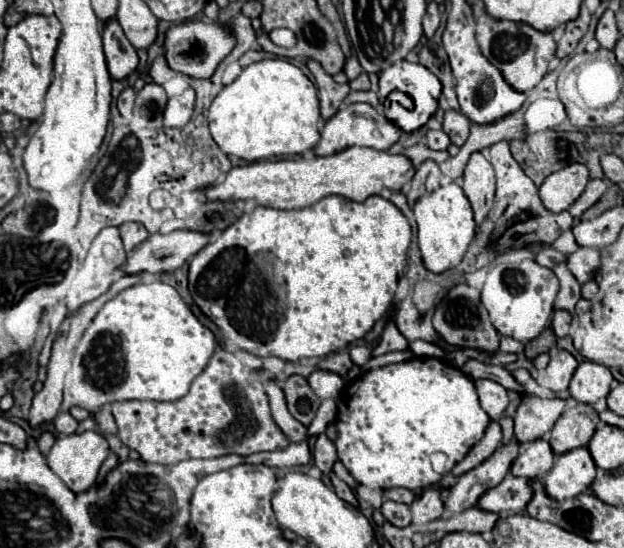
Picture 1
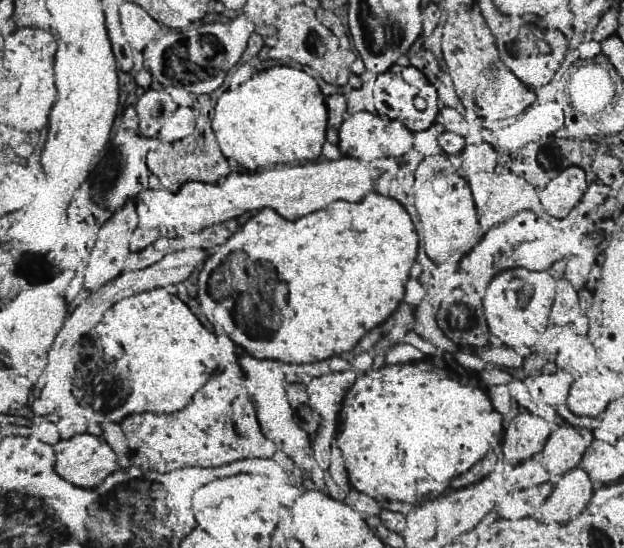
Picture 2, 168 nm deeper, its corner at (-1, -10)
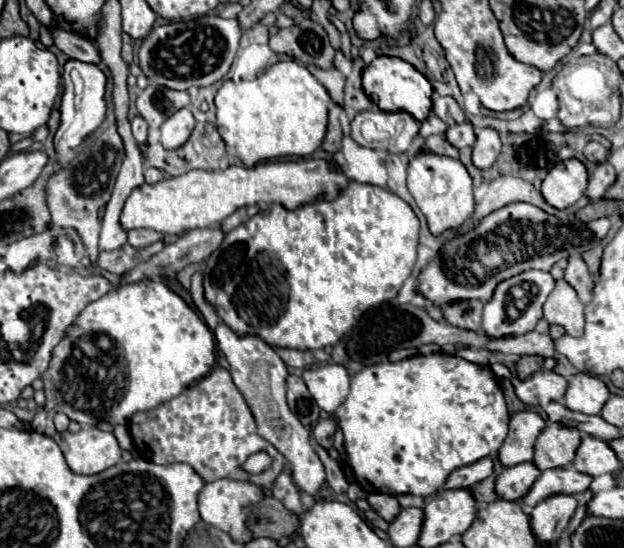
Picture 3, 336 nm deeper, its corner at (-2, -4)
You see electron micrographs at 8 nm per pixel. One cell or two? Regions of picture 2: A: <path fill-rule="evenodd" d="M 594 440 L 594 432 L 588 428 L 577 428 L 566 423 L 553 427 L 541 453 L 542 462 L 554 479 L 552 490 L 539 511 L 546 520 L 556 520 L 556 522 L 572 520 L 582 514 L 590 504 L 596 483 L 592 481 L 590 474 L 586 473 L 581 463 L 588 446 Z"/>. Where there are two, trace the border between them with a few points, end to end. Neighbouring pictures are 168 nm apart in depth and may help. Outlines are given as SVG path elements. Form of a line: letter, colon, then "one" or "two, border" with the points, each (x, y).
A: two, border (580, 465), (578, 464), (553, 478)

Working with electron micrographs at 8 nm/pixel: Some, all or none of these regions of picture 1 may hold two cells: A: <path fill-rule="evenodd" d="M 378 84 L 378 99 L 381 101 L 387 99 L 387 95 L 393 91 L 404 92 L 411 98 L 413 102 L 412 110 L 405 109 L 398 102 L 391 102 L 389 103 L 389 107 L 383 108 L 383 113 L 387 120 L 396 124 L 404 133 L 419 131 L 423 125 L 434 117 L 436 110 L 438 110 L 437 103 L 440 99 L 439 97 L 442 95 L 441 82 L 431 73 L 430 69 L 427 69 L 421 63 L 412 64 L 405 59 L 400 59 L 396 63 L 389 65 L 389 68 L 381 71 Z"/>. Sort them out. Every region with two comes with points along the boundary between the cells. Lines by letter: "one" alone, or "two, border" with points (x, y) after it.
A: one

